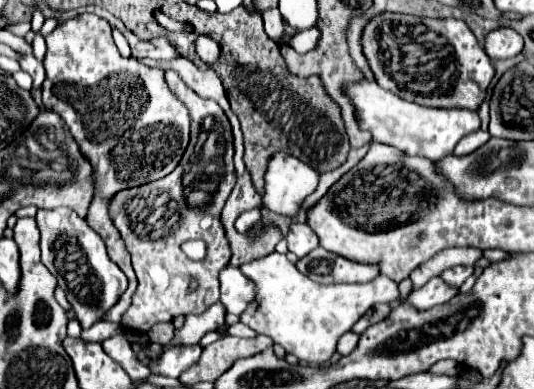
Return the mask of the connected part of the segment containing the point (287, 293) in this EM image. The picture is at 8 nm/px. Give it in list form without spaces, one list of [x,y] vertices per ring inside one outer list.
[[[277,251],[251,263],[243,263],[239,269],[253,281],[255,287],[255,299],[241,313],[241,323],[251,327],[255,333],[271,337],[299,361],[317,367],[329,363],[329,359],[337,351],[339,337],[349,331],[371,305],[391,303],[399,297],[397,283],[387,279],[385,275],[377,275],[373,281],[363,285],[321,285],[309,281],[297,271],[293,263],[289,263],[285,255]]]

